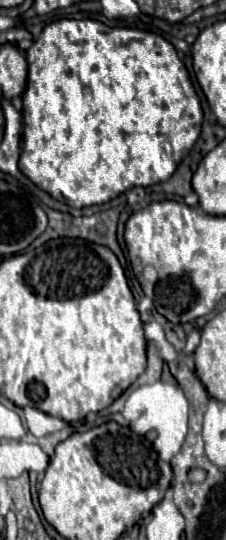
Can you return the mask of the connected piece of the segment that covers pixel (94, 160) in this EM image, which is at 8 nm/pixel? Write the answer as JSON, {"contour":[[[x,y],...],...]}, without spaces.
{"contour":[[[56,20],[44,28],[44,32],[34,40],[34,44],[26,52],[28,60],[28,82],[26,90],[22,94],[22,116],[24,116],[24,134],[22,134],[22,154],[18,168],[24,176],[28,176],[40,190],[48,192],[52,198],[66,202],[72,208],[84,208],[94,204],[104,204],[118,194],[134,188],[134,186],[152,186],[158,182],[166,182],[182,154],[194,146],[194,142],[200,136],[202,126],[202,108],[200,100],[196,96],[196,90],[190,82],[188,70],[184,68],[182,60],[178,58],[174,46],[166,42],[162,36],[146,30],[132,30],[132,28],[110,28],[98,20]]]}

